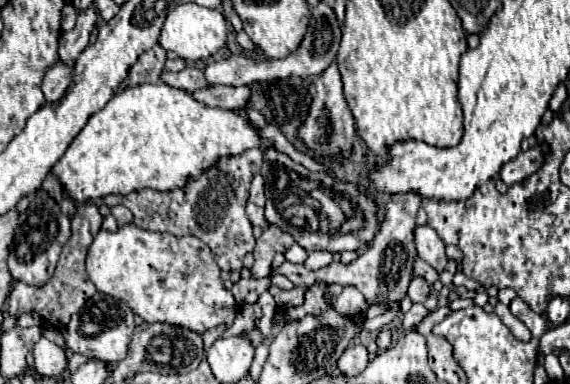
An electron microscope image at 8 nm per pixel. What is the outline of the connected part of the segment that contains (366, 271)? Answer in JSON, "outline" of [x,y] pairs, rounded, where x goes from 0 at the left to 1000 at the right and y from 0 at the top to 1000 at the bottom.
{"outline":[[[709,500],[691,505],[684,531],[677,536],[677,568],[667,589],[667,604],[660,609],[649,646],[628,667],[621,688],[604,693],[600,682],[582,682],[565,703],[537,703],[530,688],[498,682],[484,708],[498,714],[516,734],[516,745],[540,750],[554,729],[565,729],[572,740],[600,740],[600,745],[621,745],[632,755],[646,792],[677,792],[681,807],[698,807],[705,776],[716,760],[716,740],[723,729],[723,688],[733,667],[730,635],[726,635],[726,594],[730,594],[730,552],[740,531],[740,510],[730,500]]]}

